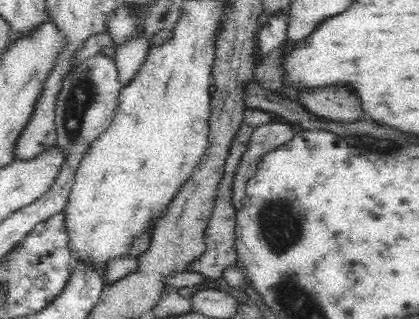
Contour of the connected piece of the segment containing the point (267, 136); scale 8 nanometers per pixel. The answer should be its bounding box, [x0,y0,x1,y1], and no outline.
[230,122,295,215]

